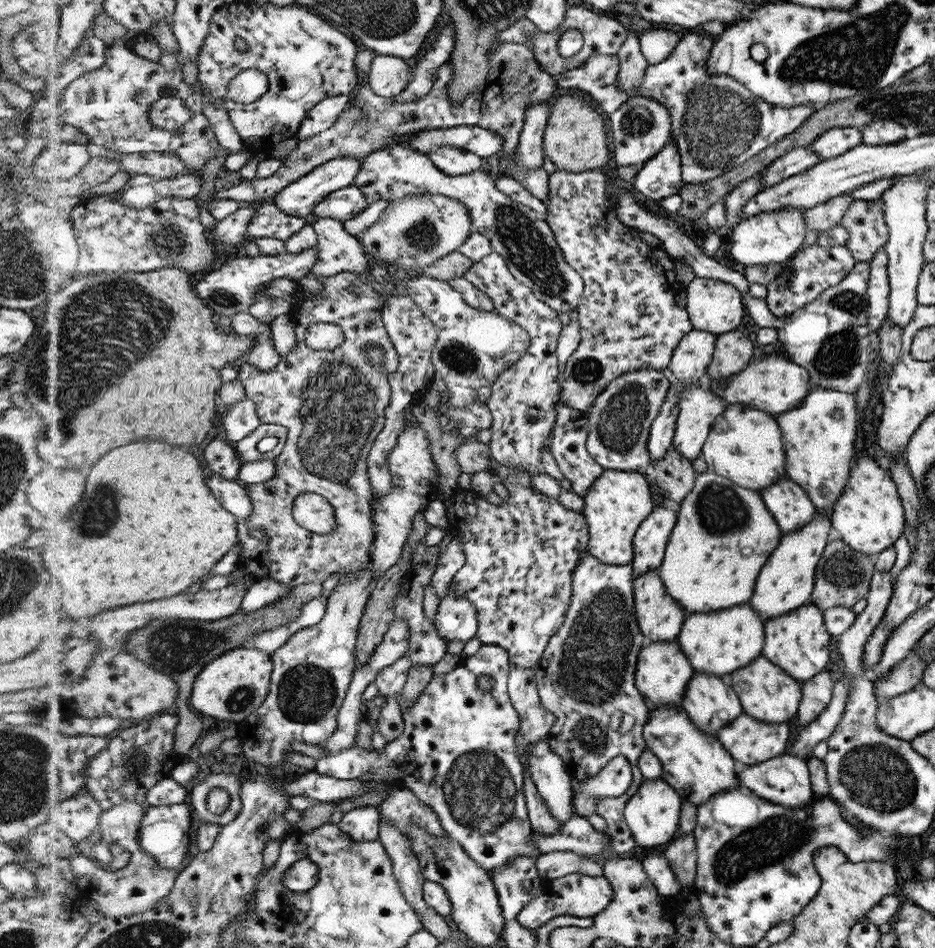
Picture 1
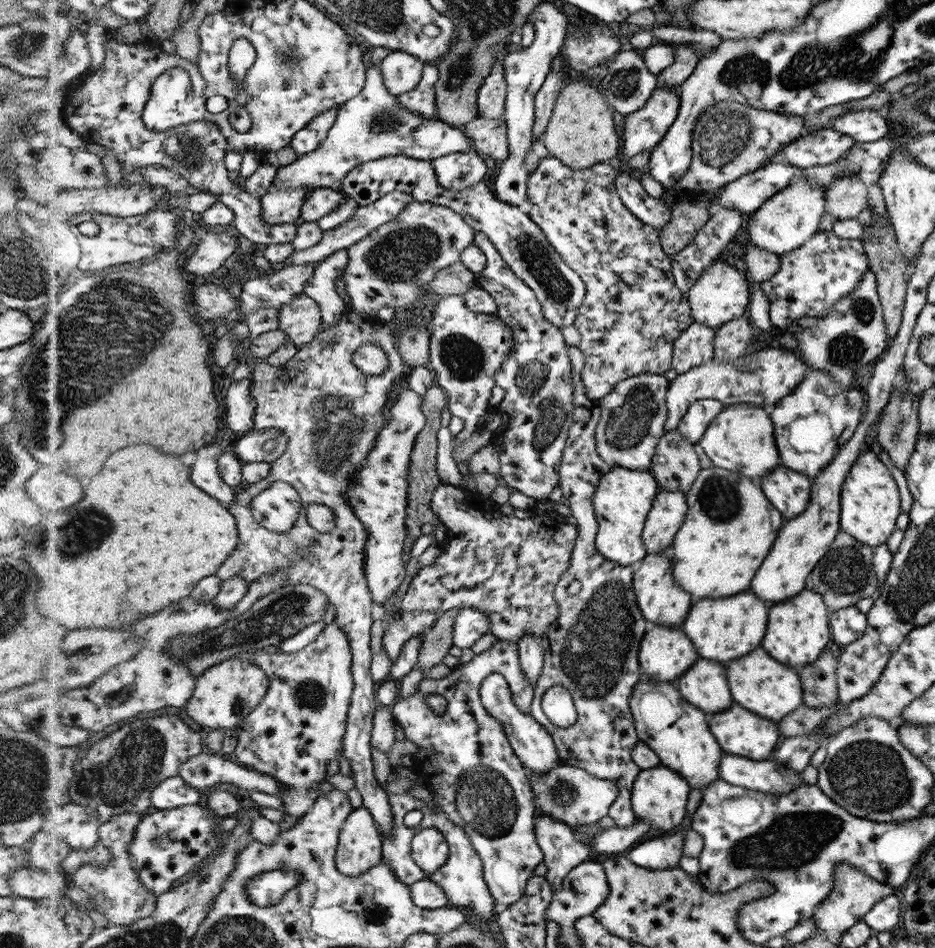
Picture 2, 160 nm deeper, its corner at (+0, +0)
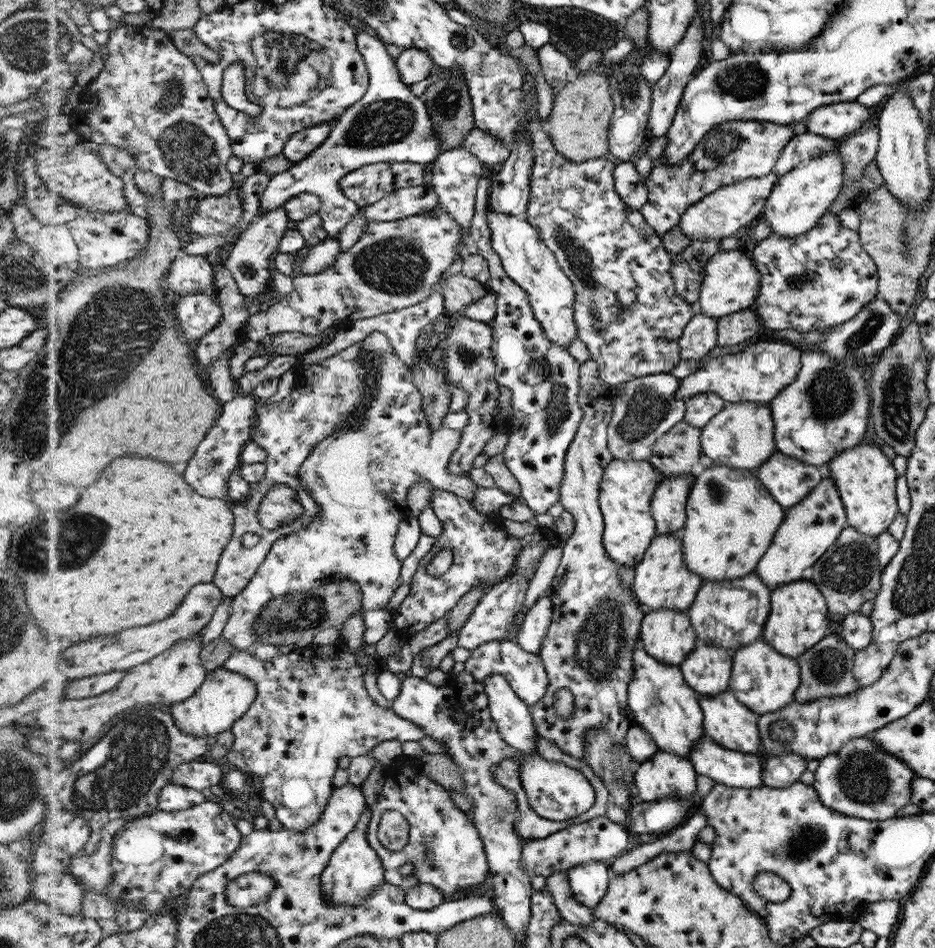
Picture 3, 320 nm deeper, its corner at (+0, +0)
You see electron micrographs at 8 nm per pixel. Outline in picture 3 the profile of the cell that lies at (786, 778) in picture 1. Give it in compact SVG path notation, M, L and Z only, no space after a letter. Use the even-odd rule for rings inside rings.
M702 735L693 746L689 754L690 761L695 763L696 770L701 775L713 778L717 783L722 783L736 788L758 788L763 786L762 762L757 755L728 750L714 742L708 735Z

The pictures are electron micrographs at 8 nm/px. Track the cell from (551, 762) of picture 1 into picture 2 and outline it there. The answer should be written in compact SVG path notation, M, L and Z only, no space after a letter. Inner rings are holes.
M492 673L488 675L482 681L479 693L487 710L504 723L508 742L511 743L515 754L519 757L520 762L523 763L528 772L536 773L537 775L544 774L560 763L553 738L530 713L523 713L513 703L509 684L502 674Z

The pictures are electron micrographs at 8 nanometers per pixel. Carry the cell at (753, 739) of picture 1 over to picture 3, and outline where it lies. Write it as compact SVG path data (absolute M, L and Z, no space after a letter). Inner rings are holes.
M731 691L698 697L703 709L703 729L714 742L728 750L756 755L762 749L762 736L758 736L758 714L742 704Z

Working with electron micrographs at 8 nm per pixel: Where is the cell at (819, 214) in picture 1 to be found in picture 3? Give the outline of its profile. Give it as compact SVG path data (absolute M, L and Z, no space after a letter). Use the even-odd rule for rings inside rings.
M866 124L864 130L860 129L845 138L839 146L845 166L844 178L860 179L866 166L875 160L878 147L879 128L874 124Z

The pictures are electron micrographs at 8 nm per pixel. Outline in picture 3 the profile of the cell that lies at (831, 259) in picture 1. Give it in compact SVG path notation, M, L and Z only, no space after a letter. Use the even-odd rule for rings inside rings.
M828 211L818 224L797 237L770 233L752 250L761 274L761 288L754 311L760 315L767 332L770 330L829 330L856 317L865 306L878 297L879 269L862 246L858 232L842 225L838 215Z

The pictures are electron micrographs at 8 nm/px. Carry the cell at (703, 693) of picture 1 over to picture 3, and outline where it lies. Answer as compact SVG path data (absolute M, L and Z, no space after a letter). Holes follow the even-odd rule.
M698 641L694 652L680 664L684 678L698 697L730 690L734 651Z

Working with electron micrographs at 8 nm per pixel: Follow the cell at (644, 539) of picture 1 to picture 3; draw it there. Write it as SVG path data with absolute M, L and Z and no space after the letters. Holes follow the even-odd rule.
M693 474L664 477L651 500L656 537L681 532L687 523L687 500L694 484Z

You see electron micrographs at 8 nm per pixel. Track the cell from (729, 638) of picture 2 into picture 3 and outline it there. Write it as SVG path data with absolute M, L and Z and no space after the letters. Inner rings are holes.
M752 571L744 578L725 581L706 581L695 604L686 610L698 634L698 641L712 643L736 651L758 636L762 636L764 625L771 614L768 585Z

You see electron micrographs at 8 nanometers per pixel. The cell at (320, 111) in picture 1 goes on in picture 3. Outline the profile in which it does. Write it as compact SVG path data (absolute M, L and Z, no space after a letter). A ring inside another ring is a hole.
M322 122L311 129L298 131L283 152L290 160L301 162L319 148L331 134L331 122Z

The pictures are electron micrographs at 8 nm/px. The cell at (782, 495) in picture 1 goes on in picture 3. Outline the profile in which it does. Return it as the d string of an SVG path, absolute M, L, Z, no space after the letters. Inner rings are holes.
M779 451L756 468L755 475L770 488L776 502L788 509L798 505L823 481L816 466L804 464Z

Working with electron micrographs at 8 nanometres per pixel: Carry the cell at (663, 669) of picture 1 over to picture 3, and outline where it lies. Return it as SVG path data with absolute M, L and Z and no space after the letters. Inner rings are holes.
M670 609L646 610L639 638L660 664L679 667L698 644L691 617Z

